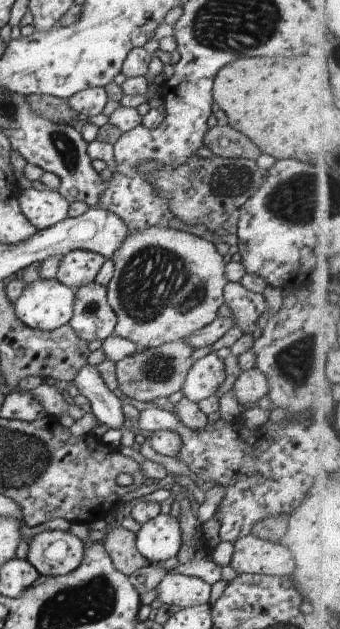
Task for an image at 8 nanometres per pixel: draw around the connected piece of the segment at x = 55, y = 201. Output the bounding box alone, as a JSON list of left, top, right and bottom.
[19,189,69,231]

